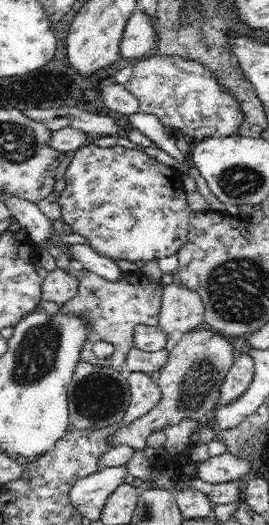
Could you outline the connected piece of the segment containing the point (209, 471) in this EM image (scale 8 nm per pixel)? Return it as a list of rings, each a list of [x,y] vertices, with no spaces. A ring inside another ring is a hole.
[[[224,454],[207,458],[197,467],[197,478],[210,484],[241,480],[251,472],[251,462],[242,456]]]

